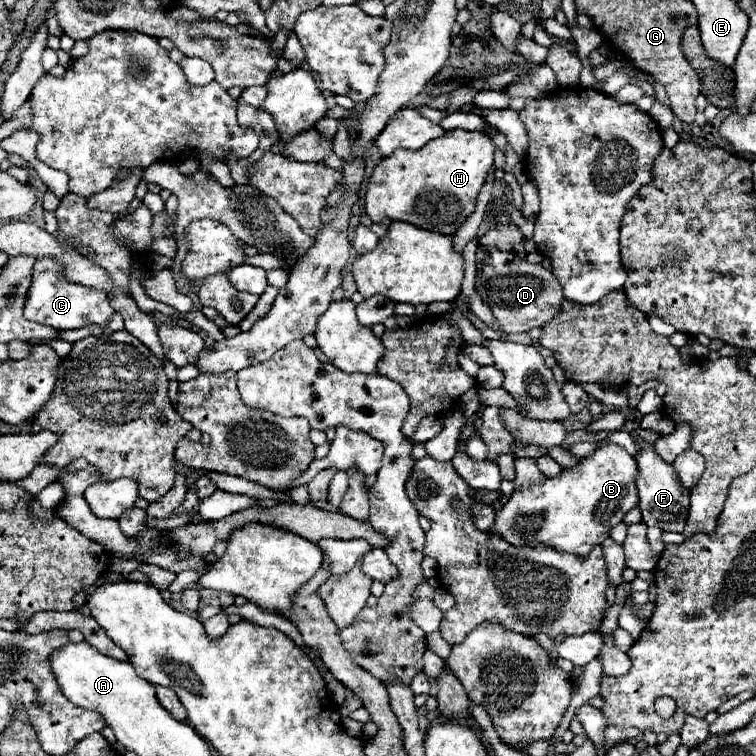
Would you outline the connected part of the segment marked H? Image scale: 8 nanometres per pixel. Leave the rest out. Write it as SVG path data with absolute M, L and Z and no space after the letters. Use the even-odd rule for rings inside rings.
M448 130L444 136L430 140L424 148L418 150L396 150L392 156L382 158L374 168L368 180L366 192L366 214L372 222L382 220L402 220L420 228L436 230L442 234L454 234L458 226L472 214L476 196L486 180L486 174L494 166L494 144L486 132L468 132L468 130Z

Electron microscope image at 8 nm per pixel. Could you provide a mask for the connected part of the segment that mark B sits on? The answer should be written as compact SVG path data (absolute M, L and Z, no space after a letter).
M600 442L598 448L590 456L580 458L576 466L564 468L558 476L546 478L542 484L524 484L516 490L498 512L492 532L510 544L534 546L542 542L562 552L586 556L608 538L610 530L620 524L624 514L636 504L636 460L622 446Z

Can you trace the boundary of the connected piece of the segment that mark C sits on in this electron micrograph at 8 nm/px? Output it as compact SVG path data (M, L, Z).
M36 260L34 274L32 274L32 286L26 296L24 316L32 322L52 326L56 330L74 330L82 326L106 326L116 310L110 304L112 296L106 292L96 292L94 288L84 288L82 284L68 284L64 276L60 276L60 268L52 264L52 260Z

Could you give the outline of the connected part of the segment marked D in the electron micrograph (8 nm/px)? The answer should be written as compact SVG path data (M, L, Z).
M490 248L490 260L484 264L482 276L476 280L476 290L482 296L484 304L490 306L494 316L498 318L500 328L506 334L528 332L530 328L544 326L552 320L562 306L564 294L556 276L546 270L542 264L530 264L516 252L504 254L498 248Z

